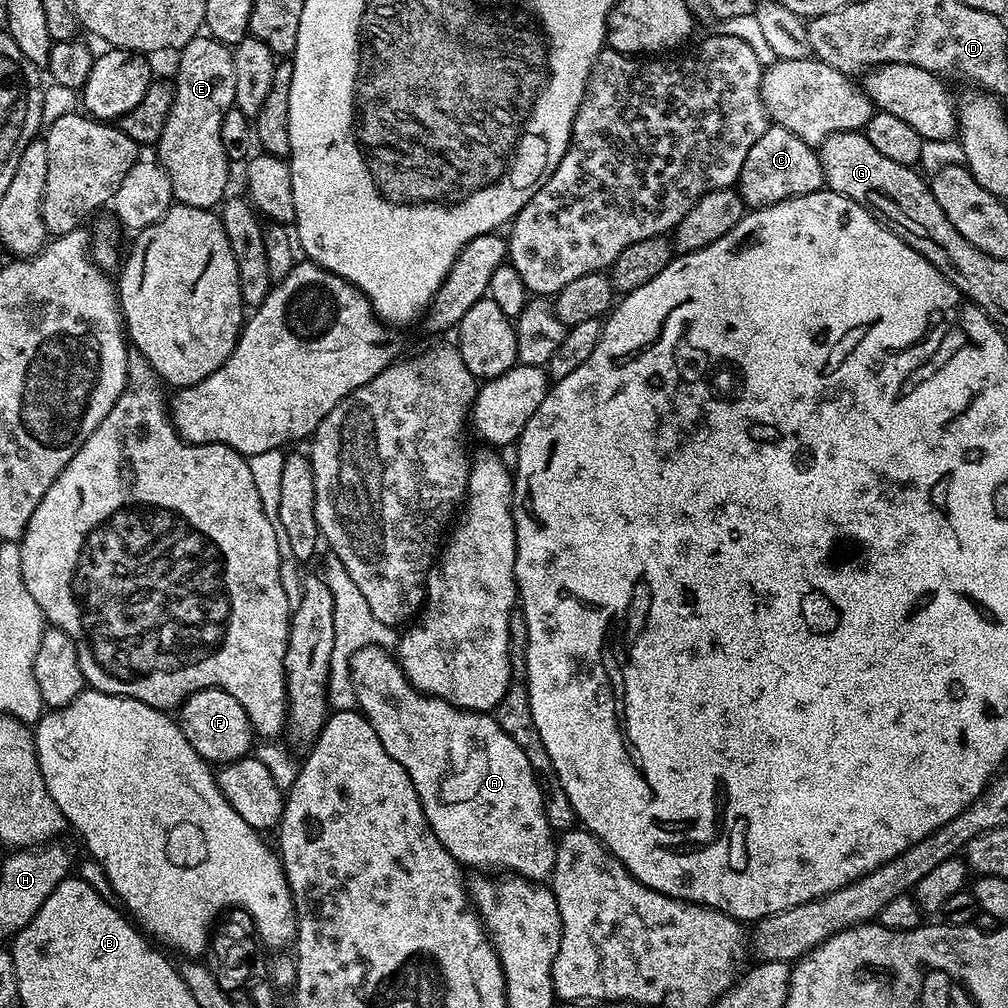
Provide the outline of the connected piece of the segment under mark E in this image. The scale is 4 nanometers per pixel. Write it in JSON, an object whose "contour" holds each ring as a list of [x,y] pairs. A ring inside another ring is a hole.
{"contour":[[[198,34],[179,49],[180,61],[176,64],[176,80],[170,114],[158,141],[158,161],[169,176],[172,195],[179,203],[195,208],[215,209],[225,199],[228,188],[228,167],[230,161],[226,150],[222,150],[222,118],[236,103],[234,98],[234,58],[229,45],[218,42],[207,34]]]}

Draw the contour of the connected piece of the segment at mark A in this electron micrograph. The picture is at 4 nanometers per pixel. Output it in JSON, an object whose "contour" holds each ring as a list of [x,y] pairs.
{"contour":[[[370,644],[353,654],[351,675],[353,688],[356,691],[356,703],[359,711],[363,712],[364,717],[370,722],[370,726],[374,726],[374,730],[378,734],[378,742],[382,742],[382,746],[386,746],[386,754],[390,754],[390,758],[394,758],[394,762],[398,762],[398,766],[402,766],[406,770],[406,774],[410,774],[410,782],[422,802],[422,810],[426,814],[426,822],[430,822],[438,842],[442,842],[442,846],[446,846],[446,850],[455,858],[457,864],[465,869],[492,870],[488,868],[501,868],[504,871],[501,873],[504,874],[515,874],[523,876],[526,880],[537,882],[547,881],[552,875],[552,867],[556,861],[554,829],[546,822],[542,785],[536,775],[536,769],[532,767],[530,758],[526,758],[522,746],[518,746],[518,742],[514,742],[514,738],[510,738],[510,734],[506,734],[506,730],[502,730],[502,726],[498,726],[495,715],[482,712],[467,712],[464,708],[456,708],[450,702],[439,700],[437,696],[430,696],[420,692],[406,678],[406,674],[400,668],[399,659],[393,653],[391,656],[388,651],[387,647],[380,644]]]}

